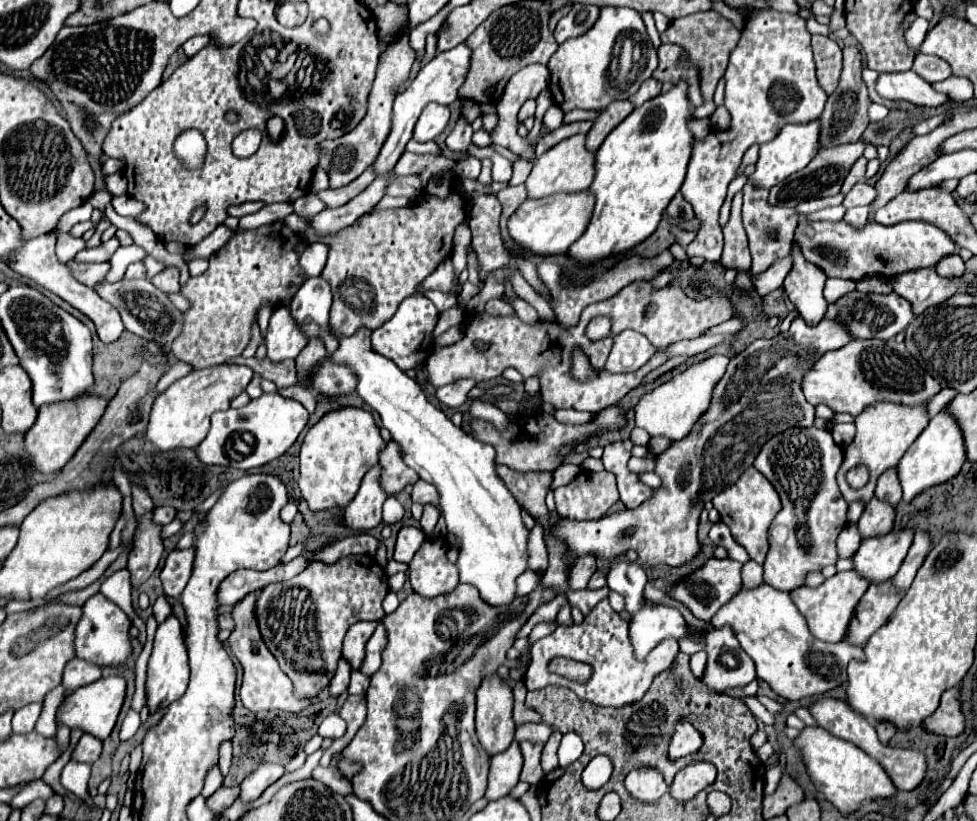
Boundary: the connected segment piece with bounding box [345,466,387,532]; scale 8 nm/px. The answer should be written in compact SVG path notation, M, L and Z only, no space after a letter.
M379 466L371 468L363 478L363 484L351 504L345 508L345 524L351 530L367 532L381 524L381 506L385 502L385 494L379 486Z

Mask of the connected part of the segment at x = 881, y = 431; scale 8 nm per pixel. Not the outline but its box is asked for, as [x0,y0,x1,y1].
[837,402,929,502]

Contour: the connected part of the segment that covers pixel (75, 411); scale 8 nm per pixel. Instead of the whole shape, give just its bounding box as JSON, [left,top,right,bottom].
[25,394,109,474]

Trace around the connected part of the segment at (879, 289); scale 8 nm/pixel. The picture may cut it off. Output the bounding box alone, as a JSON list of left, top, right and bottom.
[856,277,893,294]

